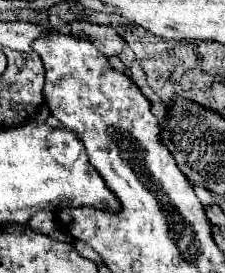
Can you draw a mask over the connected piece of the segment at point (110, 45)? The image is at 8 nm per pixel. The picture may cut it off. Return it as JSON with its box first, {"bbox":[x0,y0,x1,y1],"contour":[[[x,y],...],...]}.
{"bbox":[89,26,127,56],"contour":[[[99,26],[95,34],[97,36],[89,36],[89,40],[105,56],[119,56],[123,52],[123,48],[127,46],[127,42],[117,34],[117,30],[113,26]]]}

